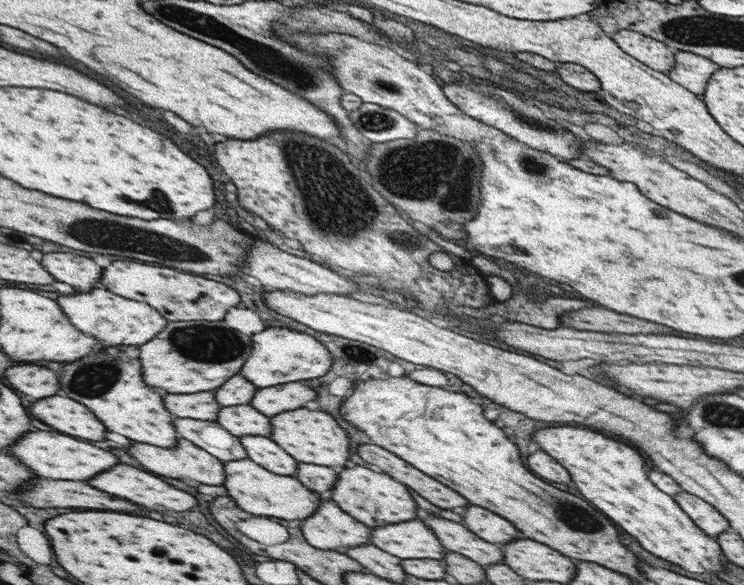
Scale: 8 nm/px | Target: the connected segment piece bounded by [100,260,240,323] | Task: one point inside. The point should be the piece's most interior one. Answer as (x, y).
(178, 295)

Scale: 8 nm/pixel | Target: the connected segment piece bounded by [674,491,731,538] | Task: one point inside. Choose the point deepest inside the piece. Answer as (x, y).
(704, 515)

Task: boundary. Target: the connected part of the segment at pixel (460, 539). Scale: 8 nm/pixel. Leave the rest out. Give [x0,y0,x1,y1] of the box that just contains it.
[422,515,503,567]

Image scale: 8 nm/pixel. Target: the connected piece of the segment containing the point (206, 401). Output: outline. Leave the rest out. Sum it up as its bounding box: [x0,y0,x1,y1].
[164,392,218,420]

